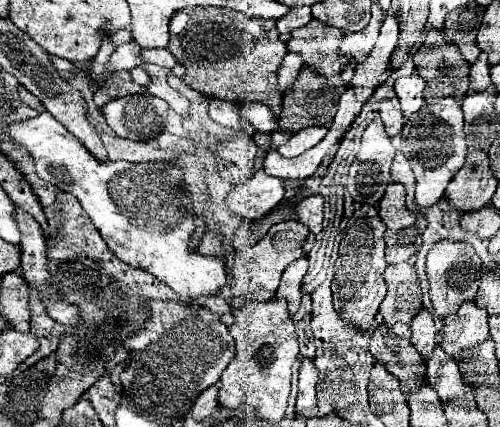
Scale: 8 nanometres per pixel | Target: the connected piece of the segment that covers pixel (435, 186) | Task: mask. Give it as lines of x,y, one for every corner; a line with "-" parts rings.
442,97
434,105
424,105
414,117
408,117
402,127
400,151
408,159
416,177
416,205
432,207
444,195
446,185
460,171
466,157
466,141
462,131
464,119
460,103
452,97

